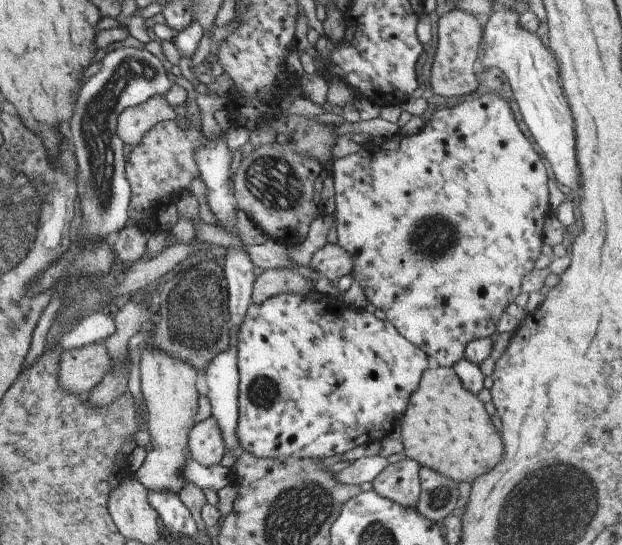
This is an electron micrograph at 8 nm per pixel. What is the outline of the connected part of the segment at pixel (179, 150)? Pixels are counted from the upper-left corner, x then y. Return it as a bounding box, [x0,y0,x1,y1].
[123,116,208,229]

